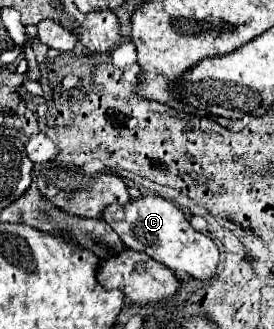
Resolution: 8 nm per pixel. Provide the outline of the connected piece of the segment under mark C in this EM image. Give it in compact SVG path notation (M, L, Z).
M139 196L127 204L107 206L103 210L103 220L131 250L147 252L165 266L179 268L193 278L211 278L211 274L215 274L215 266L219 262L219 250L215 242L209 236L193 230L183 212L161 196Z

